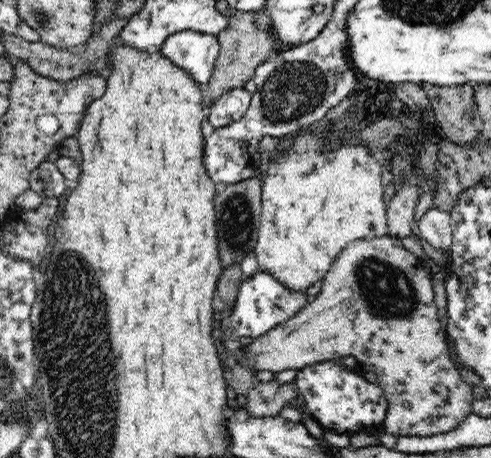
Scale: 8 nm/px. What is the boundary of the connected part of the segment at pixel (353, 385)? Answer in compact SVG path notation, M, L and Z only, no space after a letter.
M324 361L299 371L294 381L297 391L304 396L307 413L324 430L352 434L382 428L388 410L384 391L350 367L344 367L338 361Z

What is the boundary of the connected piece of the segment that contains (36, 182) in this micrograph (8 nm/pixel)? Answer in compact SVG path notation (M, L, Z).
M52 160L38 164L30 174L30 188L42 197L59 197L69 184Z

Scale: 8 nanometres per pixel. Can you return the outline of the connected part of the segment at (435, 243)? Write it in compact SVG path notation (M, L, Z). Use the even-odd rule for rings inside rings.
M438 207L429 208L417 222L421 236L434 248L448 252L452 246L452 225L449 211Z

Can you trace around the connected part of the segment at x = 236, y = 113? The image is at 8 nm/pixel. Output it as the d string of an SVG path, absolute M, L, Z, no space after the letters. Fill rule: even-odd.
M238 87L225 92L208 106L206 118L213 128L222 128L240 120L250 106L251 93L245 87Z

